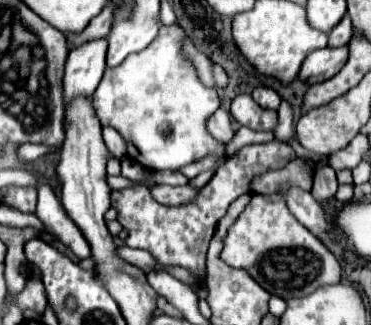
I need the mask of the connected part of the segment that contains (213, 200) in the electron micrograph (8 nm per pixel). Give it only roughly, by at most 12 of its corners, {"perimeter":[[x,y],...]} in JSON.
{"perimeter":[[277,140],[243,146],[191,202],[145,186],[113,190],[125,244],[205,280],[205,254],[253,176],[297,156]]}

